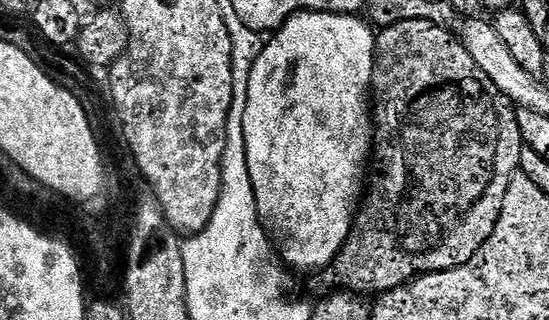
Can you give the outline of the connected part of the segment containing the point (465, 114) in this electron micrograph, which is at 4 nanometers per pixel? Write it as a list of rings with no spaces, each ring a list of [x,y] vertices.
[[[422,19],[394,23],[376,33],[376,58],[372,68],[370,97],[374,102],[374,136],[370,154],[372,182],[369,185],[367,182],[366,192],[352,222],[350,235],[334,262],[336,277],[344,284],[341,286],[357,295],[383,295],[392,289],[407,285],[409,281],[415,281],[417,277],[423,277],[426,273],[445,273],[448,269],[462,267],[470,259],[474,259],[474,255],[484,246],[486,239],[490,239],[502,215],[502,199],[506,199],[506,191],[510,187],[512,177],[520,168],[520,156],[526,147],[518,131],[516,109],[512,102],[502,95],[502,91],[498,91],[498,87],[494,87],[494,83],[490,83],[486,71],[482,71],[482,67],[474,63],[470,51],[466,51],[459,36]]]

